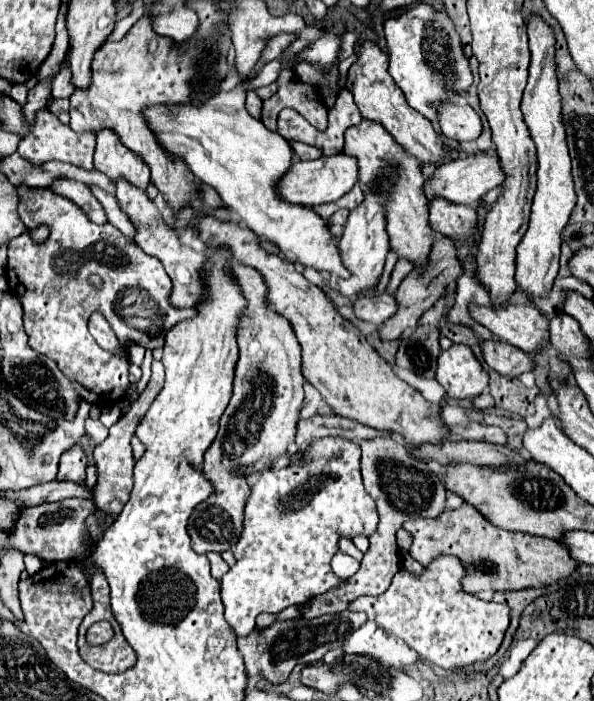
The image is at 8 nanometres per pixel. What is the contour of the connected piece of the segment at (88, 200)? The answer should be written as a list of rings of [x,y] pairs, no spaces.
[[[58,178],[48,186],[52,192],[72,200],[76,206],[80,206],[88,218],[92,218],[92,222],[96,224],[106,224],[106,214],[104,208],[100,206],[100,202],[92,196],[92,192],[88,190],[86,184],[76,182],[76,180],[66,180],[66,178]]]

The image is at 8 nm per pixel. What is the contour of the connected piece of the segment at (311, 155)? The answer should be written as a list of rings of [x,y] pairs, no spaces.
[[[290,140],[290,146],[292,146],[292,150],[296,152],[296,156],[298,156],[300,160],[316,160],[316,158],[322,156],[322,150],[316,148],[316,146],[308,146],[308,144],[294,142],[294,140]]]

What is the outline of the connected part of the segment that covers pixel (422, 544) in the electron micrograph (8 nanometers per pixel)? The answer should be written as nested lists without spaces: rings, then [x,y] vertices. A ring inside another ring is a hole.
[[[464,504],[456,510],[442,512],[438,518],[420,518],[404,522],[404,530],[412,534],[410,556],[422,566],[428,566],[436,556],[456,556],[466,572],[462,580],[464,590],[522,590],[528,586],[548,586],[572,574],[578,562],[572,562],[564,554],[564,546],[556,546],[556,540],[532,536],[526,532],[506,532],[492,526],[478,510]]]

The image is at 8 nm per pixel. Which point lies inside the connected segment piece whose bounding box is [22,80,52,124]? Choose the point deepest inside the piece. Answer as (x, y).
(37, 96)

